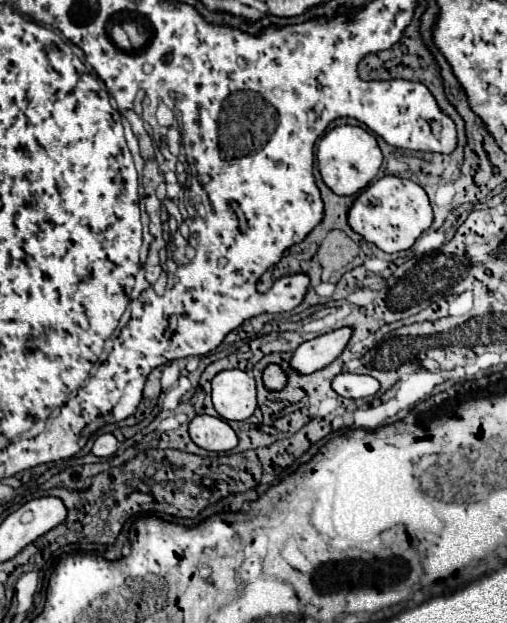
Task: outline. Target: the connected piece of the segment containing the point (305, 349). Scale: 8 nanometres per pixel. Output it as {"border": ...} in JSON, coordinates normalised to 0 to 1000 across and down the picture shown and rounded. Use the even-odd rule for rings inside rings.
{"border":[[[677,525],[677,528],[653,531],[633,541],[613,544],[613,547],[594,551],[570,579],[574,592],[582,592],[594,602],[613,602],[613,599],[645,589],[673,570],[688,541],[692,541],[692,528]]]}

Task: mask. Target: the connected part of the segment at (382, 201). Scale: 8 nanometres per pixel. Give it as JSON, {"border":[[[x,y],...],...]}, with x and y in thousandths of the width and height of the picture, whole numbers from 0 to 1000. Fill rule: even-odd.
{"border":[[[736,291],[724,307],[712,307],[700,319],[684,355],[692,368],[716,377],[728,390],[740,390],[759,406],[783,406],[807,400],[822,380],[850,364],[854,339],[830,297],[755,297],[755,291]]]}

